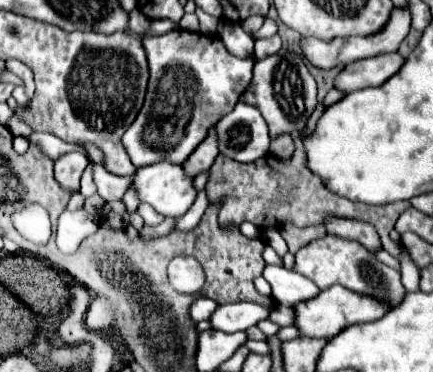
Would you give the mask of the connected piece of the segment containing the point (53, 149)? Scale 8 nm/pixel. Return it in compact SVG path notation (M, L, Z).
M32 133L26 139L28 139L30 145L36 145L44 155L48 155L52 161L56 161L60 153L68 153L68 151L80 151L80 153L88 155L84 147L72 145L72 143L64 143L62 139L50 135L50 133Z

